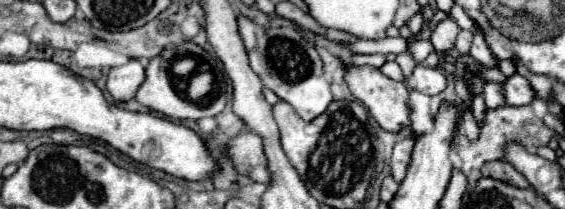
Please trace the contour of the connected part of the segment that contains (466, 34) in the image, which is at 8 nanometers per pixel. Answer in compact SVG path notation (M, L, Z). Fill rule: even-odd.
M460 30L458 40L456 40L456 50L460 54L468 54L470 46L472 46L472 32L470 30Z

